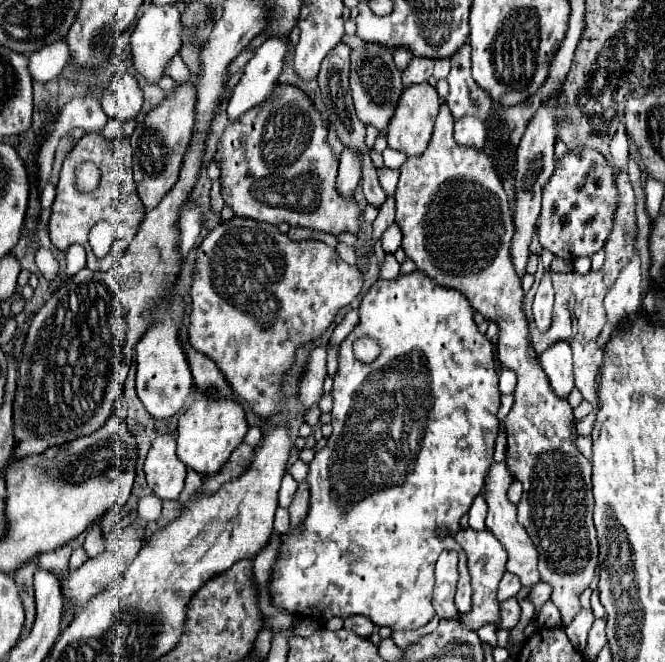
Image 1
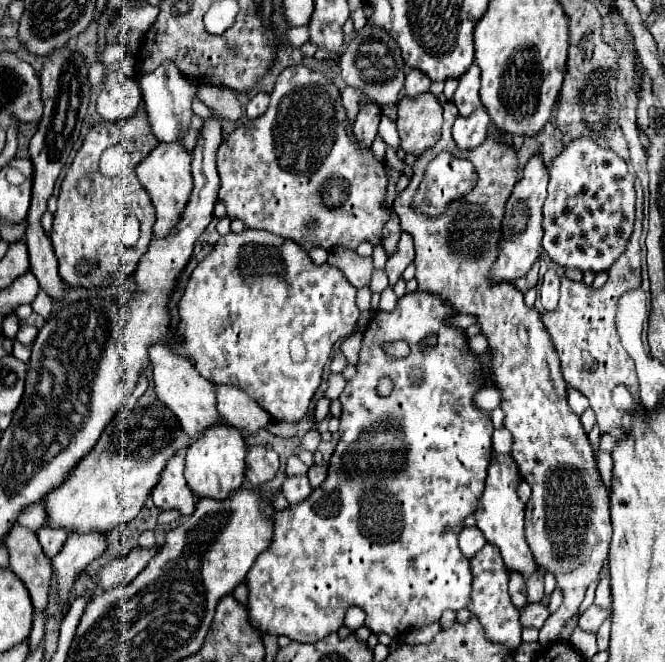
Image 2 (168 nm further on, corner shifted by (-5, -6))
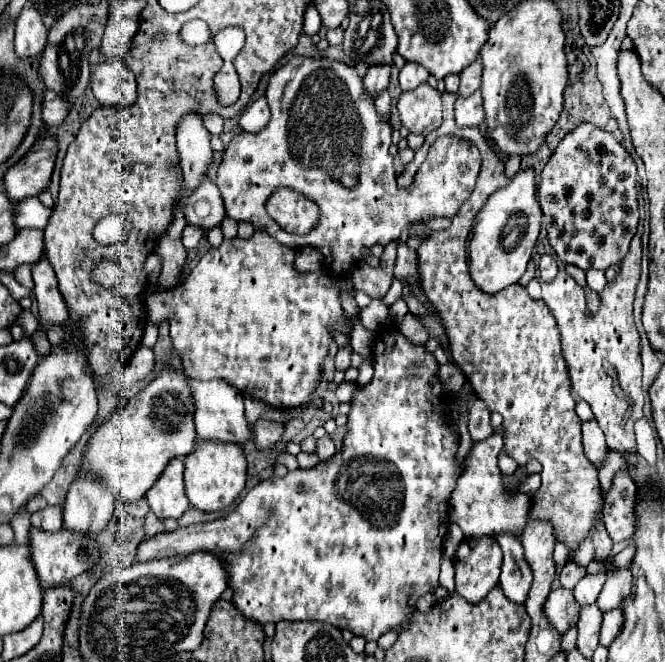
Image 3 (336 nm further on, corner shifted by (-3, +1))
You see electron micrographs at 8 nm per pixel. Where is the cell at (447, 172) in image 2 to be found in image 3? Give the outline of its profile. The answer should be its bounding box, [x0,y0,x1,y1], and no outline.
[217,58,481,274]

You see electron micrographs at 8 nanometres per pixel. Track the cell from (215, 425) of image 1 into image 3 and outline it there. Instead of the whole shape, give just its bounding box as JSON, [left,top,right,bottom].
[185,440,247,512]

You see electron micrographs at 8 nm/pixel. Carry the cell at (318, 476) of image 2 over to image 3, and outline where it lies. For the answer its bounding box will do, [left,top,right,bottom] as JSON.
[317,436,337,462]

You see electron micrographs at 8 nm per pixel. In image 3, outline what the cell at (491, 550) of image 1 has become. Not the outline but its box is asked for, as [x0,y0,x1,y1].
[453,536,503,604]

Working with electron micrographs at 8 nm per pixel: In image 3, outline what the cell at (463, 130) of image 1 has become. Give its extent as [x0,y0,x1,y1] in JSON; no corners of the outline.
[455,90,485,128]

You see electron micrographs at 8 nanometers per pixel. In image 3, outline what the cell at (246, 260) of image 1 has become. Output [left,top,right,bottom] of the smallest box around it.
[145,228,349,408]

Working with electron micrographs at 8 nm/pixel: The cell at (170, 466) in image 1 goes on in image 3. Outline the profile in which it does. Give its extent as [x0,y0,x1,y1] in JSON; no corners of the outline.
[147,458,189,518]

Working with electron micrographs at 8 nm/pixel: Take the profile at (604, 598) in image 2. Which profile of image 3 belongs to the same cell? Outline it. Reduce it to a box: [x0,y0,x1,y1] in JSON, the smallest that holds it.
[611,544,633,572]

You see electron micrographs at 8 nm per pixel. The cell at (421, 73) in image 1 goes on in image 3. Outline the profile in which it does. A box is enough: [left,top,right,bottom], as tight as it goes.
[399,62,429,92]

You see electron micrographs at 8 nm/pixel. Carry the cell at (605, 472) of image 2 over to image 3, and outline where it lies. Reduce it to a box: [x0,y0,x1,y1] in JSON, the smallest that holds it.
[603,468,637,542]

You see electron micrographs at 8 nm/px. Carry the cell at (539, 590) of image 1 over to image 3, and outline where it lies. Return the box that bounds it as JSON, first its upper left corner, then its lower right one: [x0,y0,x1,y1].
[559,564,577,588]

